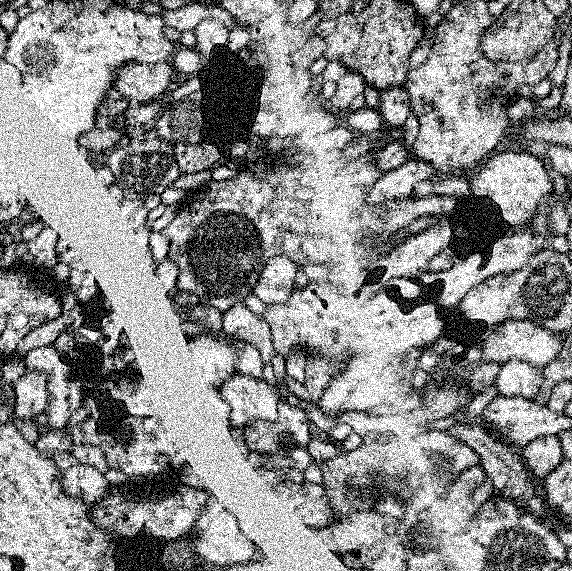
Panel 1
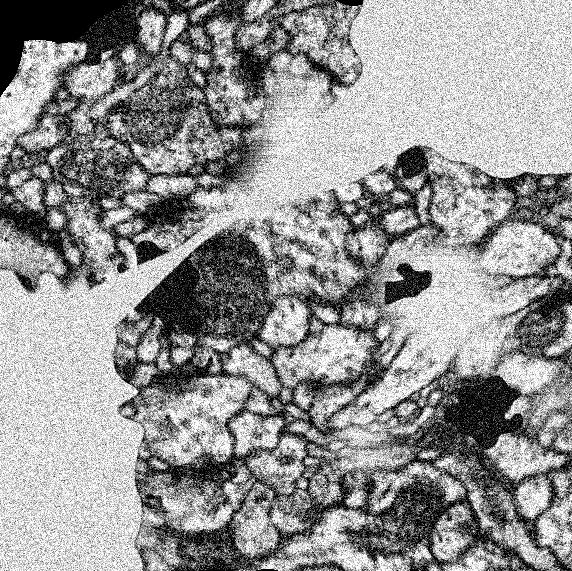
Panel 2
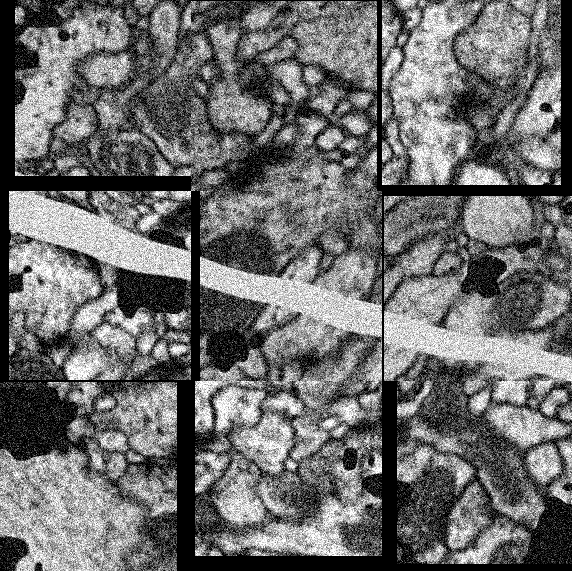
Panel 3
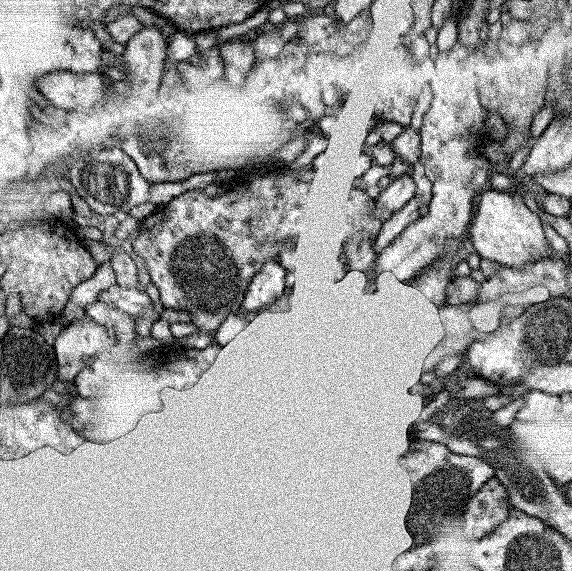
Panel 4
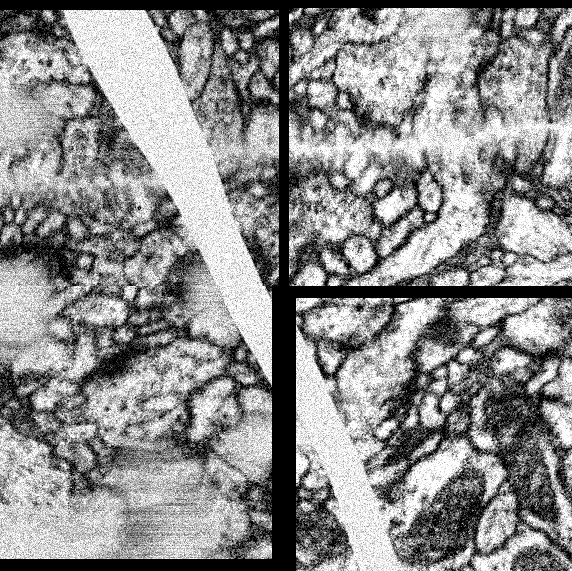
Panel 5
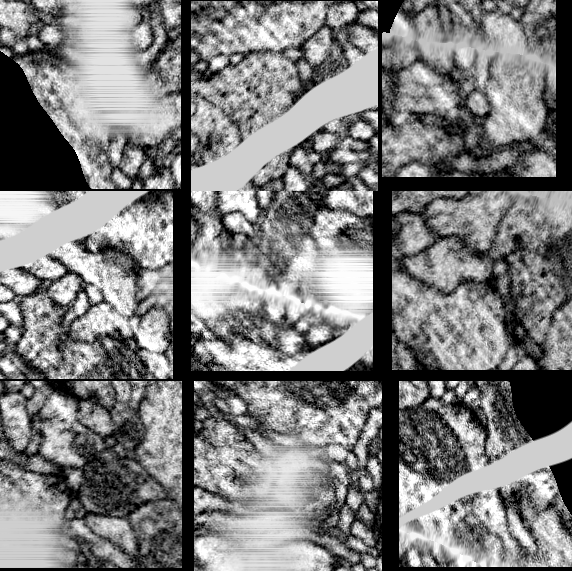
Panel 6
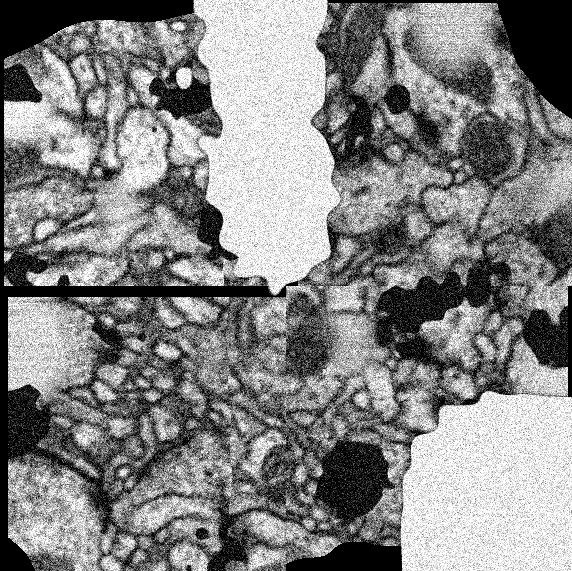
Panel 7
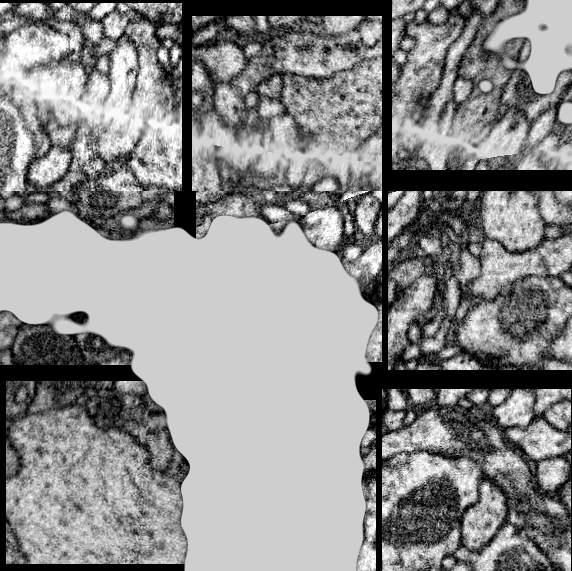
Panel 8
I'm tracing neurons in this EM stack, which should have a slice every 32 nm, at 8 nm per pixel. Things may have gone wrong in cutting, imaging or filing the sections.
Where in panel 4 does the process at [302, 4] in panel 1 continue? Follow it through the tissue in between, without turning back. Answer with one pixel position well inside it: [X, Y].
[268, 46]

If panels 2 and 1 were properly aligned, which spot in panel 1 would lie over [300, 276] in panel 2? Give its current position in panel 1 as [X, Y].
[293, 239]

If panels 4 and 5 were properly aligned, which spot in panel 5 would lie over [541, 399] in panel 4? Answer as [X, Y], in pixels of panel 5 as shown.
[571, 368]

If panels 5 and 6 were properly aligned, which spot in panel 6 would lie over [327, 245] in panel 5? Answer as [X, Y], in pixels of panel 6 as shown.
[70, 315]

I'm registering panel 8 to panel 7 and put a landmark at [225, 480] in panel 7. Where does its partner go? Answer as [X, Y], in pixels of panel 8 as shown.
[147, 168]

